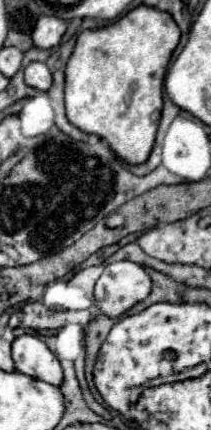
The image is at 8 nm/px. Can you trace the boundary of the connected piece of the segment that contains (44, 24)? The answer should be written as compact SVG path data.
M41 16L37 20L37 26L31 34L33 38L33 46L35 48L43 48L43 50L49 50L49 48L57 48L63 34L67 30L67 22L57 18L57 16Z

